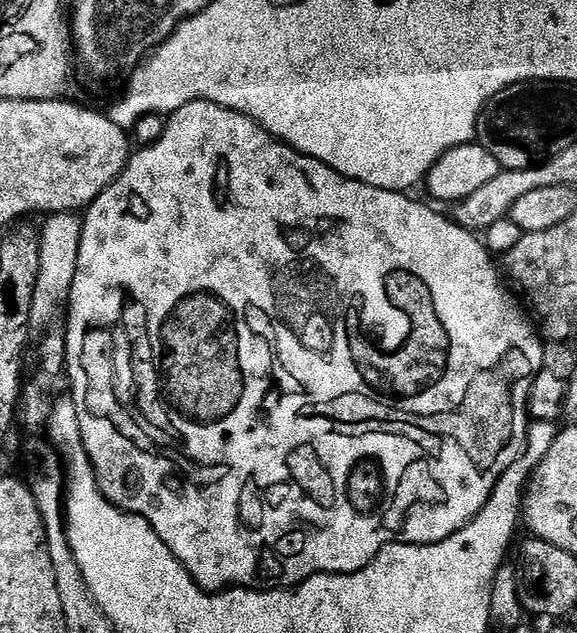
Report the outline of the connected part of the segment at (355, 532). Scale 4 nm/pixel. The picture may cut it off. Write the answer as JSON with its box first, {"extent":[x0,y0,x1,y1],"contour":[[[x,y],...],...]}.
{"extent":[63,102,546,592],"contour":[[[191,102],[178,108],[178,112],[167,115],[160,139],[152,145],[141,145],[136,151],[129,157],[123,172],[116,177],[116,182],[107,186],[83,215],[84,231],[78,252],[78,272],[74,272],[74,284],[66,303],[68,330],[63,331],[66,378],[72,381],[70,401],[76,405],[84,447],[92,461],[100,490],[108,497],[108,501],[127,514],[140,514],[145,518],[154,532],[158,532],[166,548],[170,548],[170,552],[174,552],[174,556],[188,569],[192,579],[209,592],[223,592],[229,588],[290,590],[315,574],[353,574],[355,570],[370,564],[383,546],[390,546],[393,542],[429,546],[454,536],[454,532],[472,522],[490,500],[492,490],[506,468],[510,468],[510,464],[520,458],[528,445],[528,393],[536,373],[546,366],[545,343],[537,327],[528,323],[529,315],[525,307],[520,307],[512,299],[513,291],[502,281],[497,263],[496,266],[492,263],[487,248],[476,239],[479,237],[473,231],[462,228],[446,214],[435,214],[430,207],[408,198],[412,196],[407,193],[374,188],[370,184],[342,176],[326,164],[299,154],[293,146],[285,146],[273,134],[250,120],[250,116],[227,110],[213,102]]]}

